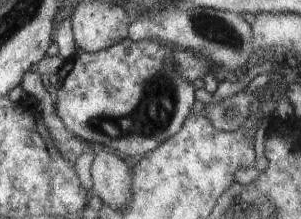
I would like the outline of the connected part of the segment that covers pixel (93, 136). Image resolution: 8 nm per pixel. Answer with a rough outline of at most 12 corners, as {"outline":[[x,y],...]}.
{"outline":[[172,45],[78,51],[55,90],[74,136],[149,154],[195,104]]}

